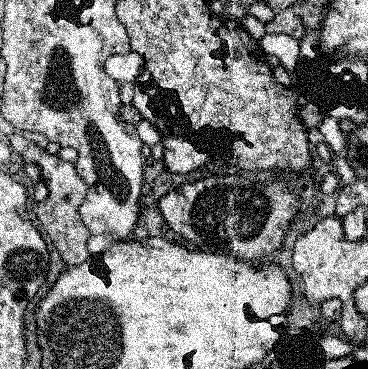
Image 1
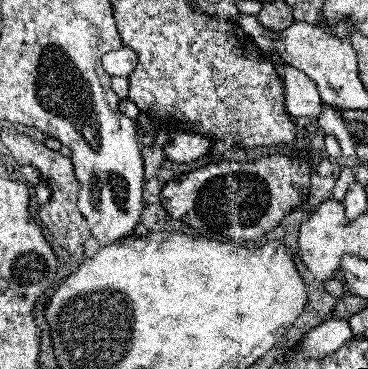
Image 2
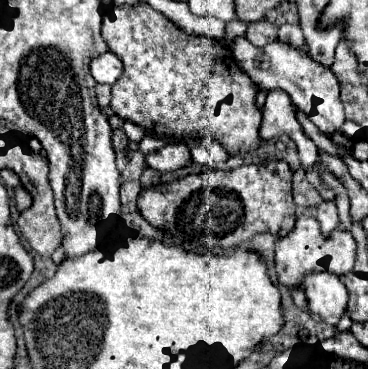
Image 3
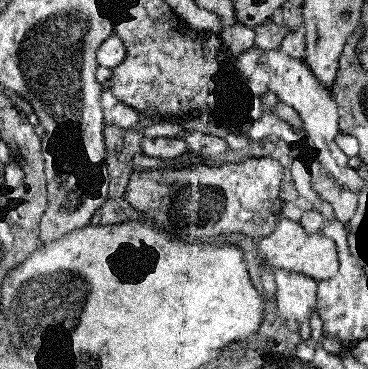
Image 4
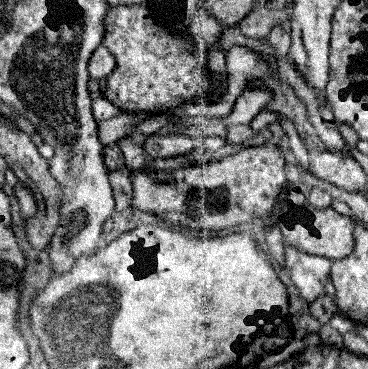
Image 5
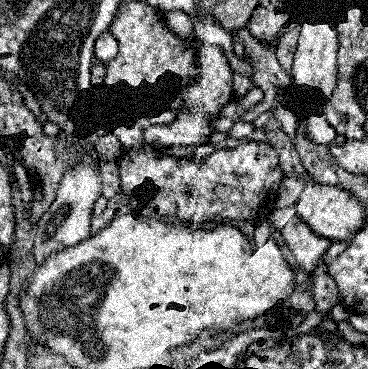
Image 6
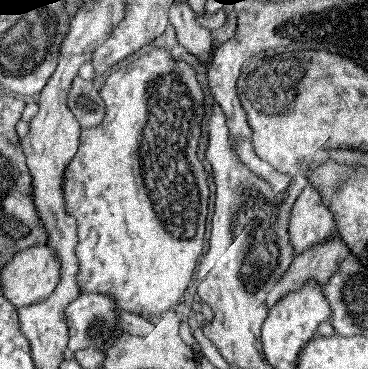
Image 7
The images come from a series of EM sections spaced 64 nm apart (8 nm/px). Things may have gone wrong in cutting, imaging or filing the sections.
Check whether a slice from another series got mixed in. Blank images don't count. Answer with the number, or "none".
7

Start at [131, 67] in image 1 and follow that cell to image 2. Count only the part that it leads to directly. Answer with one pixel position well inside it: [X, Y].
[122, 63]

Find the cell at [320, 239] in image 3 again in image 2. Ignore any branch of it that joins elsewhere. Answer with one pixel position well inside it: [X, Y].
[327, 236]

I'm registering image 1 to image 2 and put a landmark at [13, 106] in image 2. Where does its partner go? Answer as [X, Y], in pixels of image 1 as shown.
[19, 104]

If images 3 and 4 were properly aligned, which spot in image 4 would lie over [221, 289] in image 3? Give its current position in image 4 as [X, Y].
[198, 285]

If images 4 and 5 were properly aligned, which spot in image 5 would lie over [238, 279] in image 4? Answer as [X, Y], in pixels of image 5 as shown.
[256, 272]

